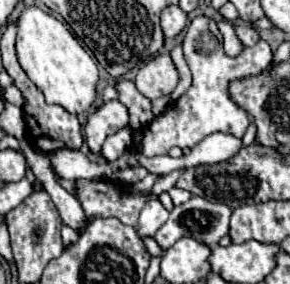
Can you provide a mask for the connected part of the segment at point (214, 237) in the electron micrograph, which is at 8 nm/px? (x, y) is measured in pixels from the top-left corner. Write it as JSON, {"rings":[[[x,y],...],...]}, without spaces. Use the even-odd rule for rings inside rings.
{"rings":[[[193,195],[187,203],[177,205],[167,223],[155,233],[155,241],[165,251],[181,237],[193,237],[205,245],[217,245],[229,231],[231,209],[221,203],[209,203],[203,197]]]}

